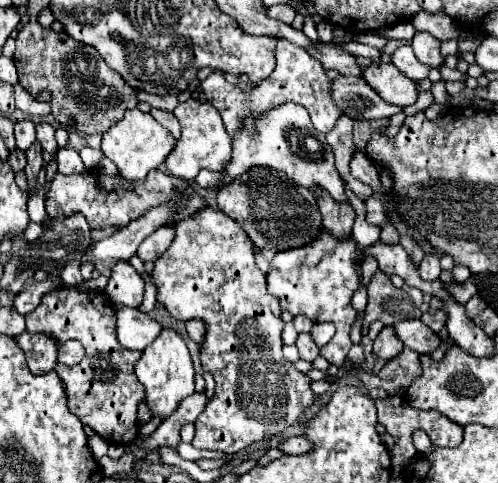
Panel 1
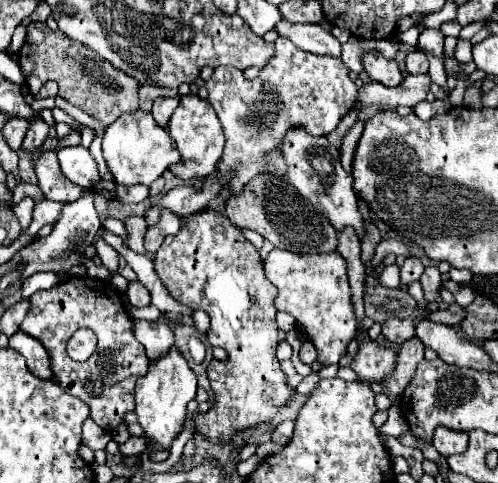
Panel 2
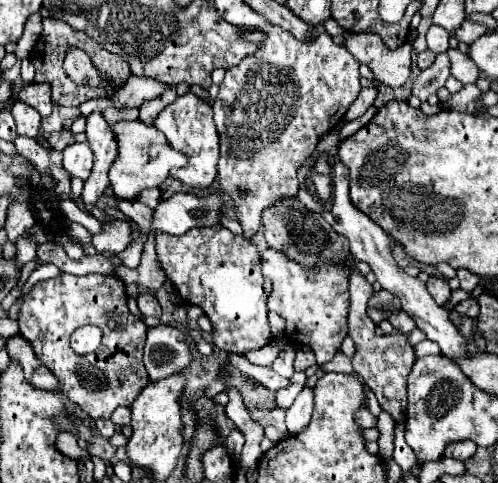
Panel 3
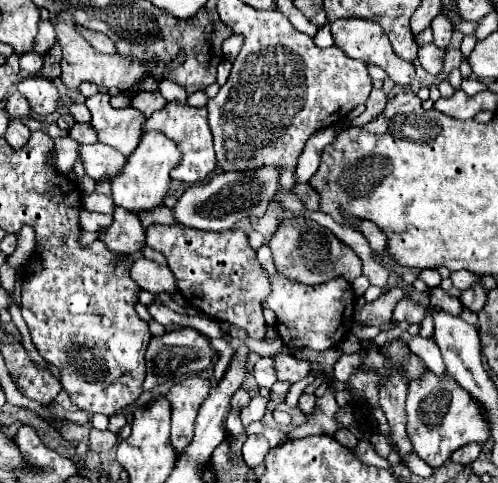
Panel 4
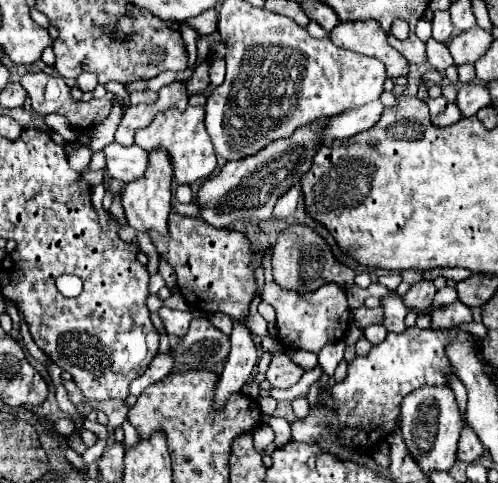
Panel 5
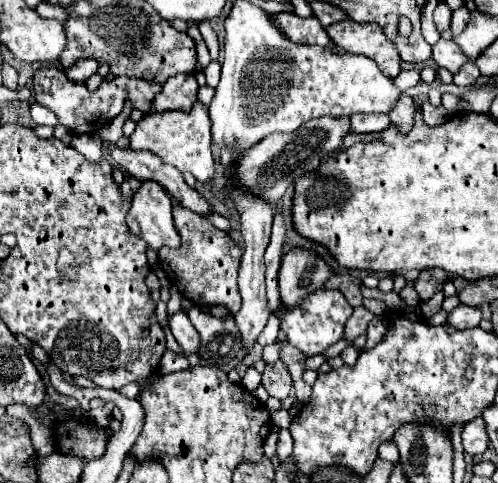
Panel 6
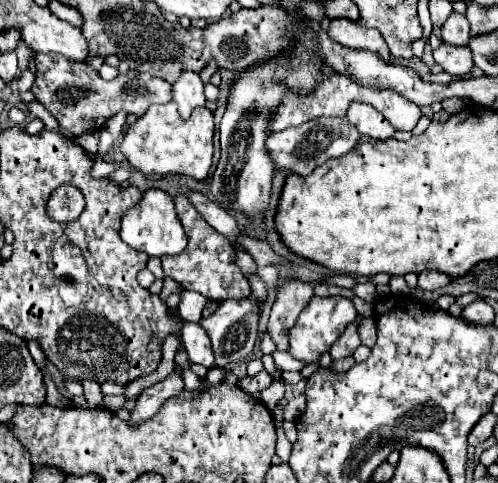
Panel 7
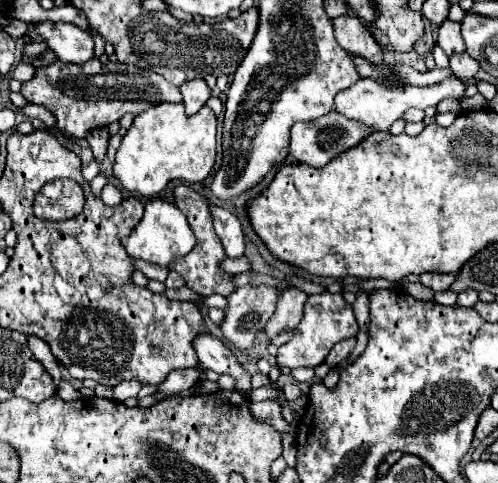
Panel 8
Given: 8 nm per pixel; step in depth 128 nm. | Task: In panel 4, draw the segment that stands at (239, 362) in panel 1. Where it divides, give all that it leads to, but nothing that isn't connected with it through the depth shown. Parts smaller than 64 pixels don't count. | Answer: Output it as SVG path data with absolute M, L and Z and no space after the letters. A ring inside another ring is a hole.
M152 224L146 232L146 244L166 256L180 294L190 306L210 318L244 328L250 338L264 338L266 322L262 316L262 300L268 296L270 284L264 268L260 268L260 262L256 260L256 250L248 244L246 232L206 232L180 224Z

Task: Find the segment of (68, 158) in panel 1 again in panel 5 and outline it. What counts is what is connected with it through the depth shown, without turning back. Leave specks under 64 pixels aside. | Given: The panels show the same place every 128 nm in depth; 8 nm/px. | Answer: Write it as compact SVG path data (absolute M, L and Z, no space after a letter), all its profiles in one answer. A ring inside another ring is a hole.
M112 142L104 148L106 154L106 168L112 178L122 182L138 180L146 168L148 168L148 152L144 152L140 146L122 146L118 142Z

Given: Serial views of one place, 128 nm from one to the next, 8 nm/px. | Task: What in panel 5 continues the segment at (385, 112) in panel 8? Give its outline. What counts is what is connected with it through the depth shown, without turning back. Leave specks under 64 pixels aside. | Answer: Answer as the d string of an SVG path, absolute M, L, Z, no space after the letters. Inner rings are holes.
M376 100L372 104L366 104L364 108L356 108L352 112L344 112L340 116L334 116L328 120L328 132L324 134L324 140L346 140L358 132L364 132L372 128L380 116L382 116L382 102Z

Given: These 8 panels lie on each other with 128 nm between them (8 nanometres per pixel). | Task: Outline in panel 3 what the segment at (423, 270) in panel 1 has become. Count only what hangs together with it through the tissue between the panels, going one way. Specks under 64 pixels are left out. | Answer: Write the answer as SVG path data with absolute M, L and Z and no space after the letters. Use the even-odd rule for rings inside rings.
M430 276L430 280L426 282L426 286L428 286L430 296L432 296L438 304L448 304L448 302L450 302L450 294L452 294L452 290L450 290L450 286L448 286L442 278L434 278L434 276Z

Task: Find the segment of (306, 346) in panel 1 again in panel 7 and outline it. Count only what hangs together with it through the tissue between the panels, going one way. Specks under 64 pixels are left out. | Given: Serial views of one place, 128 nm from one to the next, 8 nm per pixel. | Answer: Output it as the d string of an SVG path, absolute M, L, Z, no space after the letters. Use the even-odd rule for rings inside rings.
M274 380L270 388L266 388L260 396L260 402L268 408L268 410L274 410L274 406L284 398L284 382L278 382Z

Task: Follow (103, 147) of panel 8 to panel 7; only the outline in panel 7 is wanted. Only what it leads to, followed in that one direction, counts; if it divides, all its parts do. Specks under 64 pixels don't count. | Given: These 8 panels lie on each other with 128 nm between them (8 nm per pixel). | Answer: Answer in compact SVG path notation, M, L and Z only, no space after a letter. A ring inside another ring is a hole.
M94 130L94 132L86 132L86 134L82 134L82 136L76 138L76 144L82 146L86 152L96 154L96 150L98 150L98 138L100 138L98 130Z

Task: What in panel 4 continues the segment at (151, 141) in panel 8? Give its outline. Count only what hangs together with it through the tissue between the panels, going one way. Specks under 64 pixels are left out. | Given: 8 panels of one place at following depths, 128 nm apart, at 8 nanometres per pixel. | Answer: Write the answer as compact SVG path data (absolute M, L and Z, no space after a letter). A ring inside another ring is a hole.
M176 100L168 102L160 112L154 112L146 124L144 124L144 132L150 130L160 130L164 136L168 136L180 150L180 164L170 172L172 180L178 182L188 182L188 184L196 184L202 182L204 178L208 178L214 168L216 168L216 156L214 156L214 144L212 144L212 134L208 128L208 116L206 116L206 108L194 108L188 104L180 104Z

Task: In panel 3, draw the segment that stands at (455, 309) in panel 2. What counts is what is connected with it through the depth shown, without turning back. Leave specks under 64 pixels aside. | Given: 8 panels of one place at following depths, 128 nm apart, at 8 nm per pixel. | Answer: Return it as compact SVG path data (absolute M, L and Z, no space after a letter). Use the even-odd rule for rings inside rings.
M468 298L468 300L460 302L460 304L456 304L456 310L462 316L466 316L466 318L476 318L478 312L480 312L480 306L478 306L478 300L476 298Z

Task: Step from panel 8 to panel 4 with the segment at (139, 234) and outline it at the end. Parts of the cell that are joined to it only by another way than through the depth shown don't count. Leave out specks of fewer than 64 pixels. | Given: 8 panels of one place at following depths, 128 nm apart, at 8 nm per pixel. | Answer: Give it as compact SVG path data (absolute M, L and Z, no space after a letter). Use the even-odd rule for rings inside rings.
M148 132L140 138L138 148L128 158L128 164L116 180L112 180L112 198L116 206L126 208L128 212L154 210L164 206L166 192L170 188L170 170L180 162L180 150L172 140L168 140L162 132Z

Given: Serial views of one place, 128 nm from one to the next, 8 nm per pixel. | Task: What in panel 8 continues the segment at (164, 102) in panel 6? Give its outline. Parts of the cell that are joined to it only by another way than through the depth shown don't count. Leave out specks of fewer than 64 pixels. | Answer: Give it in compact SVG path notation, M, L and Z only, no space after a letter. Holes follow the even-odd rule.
M196 78L192 82L182 84L180 92L184 96L184 106L186 106L188 114L196 114L210 98L210 88L204 78Z

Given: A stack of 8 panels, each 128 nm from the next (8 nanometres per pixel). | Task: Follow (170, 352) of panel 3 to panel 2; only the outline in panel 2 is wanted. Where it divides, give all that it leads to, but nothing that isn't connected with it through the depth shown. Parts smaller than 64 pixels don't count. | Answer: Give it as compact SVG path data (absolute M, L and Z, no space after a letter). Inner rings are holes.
M136 320L134 322L134 336L146 348L146 356L150 362L166 356L168 350L176 342L172 328L164 320L156 320L156 322Z

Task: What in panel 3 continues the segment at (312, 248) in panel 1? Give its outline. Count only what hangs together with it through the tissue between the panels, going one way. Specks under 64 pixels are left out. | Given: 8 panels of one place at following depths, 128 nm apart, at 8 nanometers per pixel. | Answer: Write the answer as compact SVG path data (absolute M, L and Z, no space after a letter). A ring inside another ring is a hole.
M272 248L262 252L260 264L262 264L264 276L272 280L272 294L268 296L268 310L274 310L284 318L286 322L284 338L288 340L288 344L310 346L312 352L316 354L318 364L330 362L332 356L340 350L342 340L348 336L348 306L350 306L348 304L348 278L350 278L348 268L320 268L320 272L312 272L312 270L300 268L298 264L292 264L292 260L288 260L286 256L280 256L280 252Z

